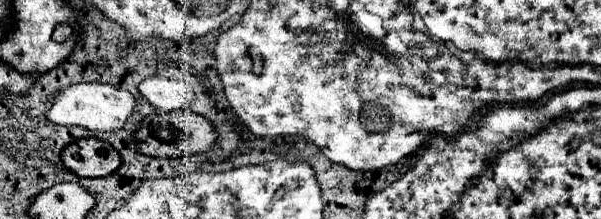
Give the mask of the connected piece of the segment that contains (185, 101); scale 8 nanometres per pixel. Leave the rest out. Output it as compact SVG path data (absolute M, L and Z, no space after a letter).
M149 77L141 81L137 89L157 111L165 111L165 113L183 109L193 101L193 89L173 79Z

